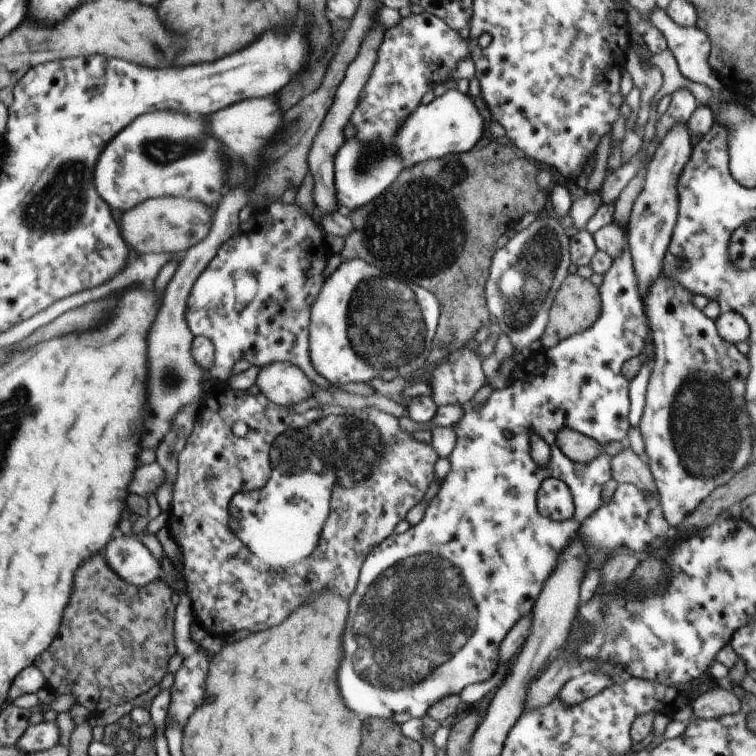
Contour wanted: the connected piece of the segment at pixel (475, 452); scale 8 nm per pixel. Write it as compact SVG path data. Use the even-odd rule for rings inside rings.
M626 240L626 245L624 245L621 255L618 255L613 260L610 268L603 274L603 282L599 287L601 311L596 322L589 329L569 336L549 349L541 348L535 351L527 361L516 365L511 374L513 384L501 390L493 390L484 407L478 412L473 411L469 405L466 406L465 414L453 427L457 434L457 442L449 455L451 462L450 472L443 480L438 494L427 506L424 517L406 532L401 534L392 533L386 540L374 547L373 551L366 557L364 564L361 566L358 582L366 582L368 588L362 594L362 602L358 602L356 610L354 610L354 628L356 628L354 638L358 642L358 650L356 650L356 656L354 656L356 660L348 660L348 650L346 650L346 658L344 658L344 662L342 662L340 670L338 670L338 684L340 684L342 698L344 698L346 706L360 716L360 720L364 720L364 718L381 718L393 720L396 724L402 725L411 718L422 719L435 702L450 695L459 695L462 689L468 685L483 683L492 678L501 658L500 642L506 638L506 635L518 620L532 610L532 606L535 605L534 602L536 602L536 598L538 598L538 594L542 590L544 581L554 570L554 564L557 567L558 555L561 555L562 549L569 543L568 540L570 538L573 539L573 536L576 535L583 520L592 516L603 505L601 490L604 484L612 479L612 457L604 452L589 463L574 462L556 444L557 434L561 429L572 429L593 438L601 445L627 438L627 432L631 427L628 417L631 404L629 399L629 380L622 374L622 367L629 358L644 354L645 345L649 340L650 334L649 322L644 312L643 298L639 293L637 284L637 274L633 265L631 250ZM531 433L540 436L550 445L551 459L547 467L539 467L531 455ZM550 477L565 482L571 490L575 513L568 520L558 522L542 516L538 512L537 492L540 490L542 482Z

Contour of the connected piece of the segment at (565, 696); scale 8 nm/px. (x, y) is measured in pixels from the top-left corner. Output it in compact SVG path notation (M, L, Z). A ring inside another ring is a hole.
M587 671L581 676L570 678L557 694L566 706L580 704L583 700L598 694L612 683L611 677L598 671Z

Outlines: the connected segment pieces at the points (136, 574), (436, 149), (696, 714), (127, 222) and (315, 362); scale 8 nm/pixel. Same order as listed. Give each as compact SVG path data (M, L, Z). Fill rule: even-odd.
M116 536L114 542L108 544L104 556L120 578L136 587L146 586L163 576L161 564L140 536Z
M449 89L431 103L420 103L416 110L405 118L393 140L404 166L410 168L412 165L438 159L452 152L468 152L474 145L478 145L484 132L484 123L468 94L458 89Z
M716 685L690 702L693 709L691 720L717 719L724 715L737 713L741 709L741 703L742 700L734 691Z
M154 197L124 211L120 223L123 242L129 248L144 252L182 252L188 246L198 244L209 233L208 207L184 197Z
M352 259L342 262L340 266L324 281L316 300L314 300L311 308L311 317L309 324L309 355L312 366L320 376L323 376L328 382L336 384L348 382L369 382L372 378L380 377L390 381L397 376L403 376L407 379L412 378L408 374L412 374L416 369L420 368L433 347L433 338L439 323L439 302L433 292L425 288L418 288L416 284L404 284L384 272L380 272L376 266L370 266L368 262L362 259Z

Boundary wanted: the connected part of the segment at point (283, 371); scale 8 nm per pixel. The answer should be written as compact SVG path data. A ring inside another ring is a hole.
M288 361L260 367L255 383L268 400L285 407L298 404L316 392L306 373Z

